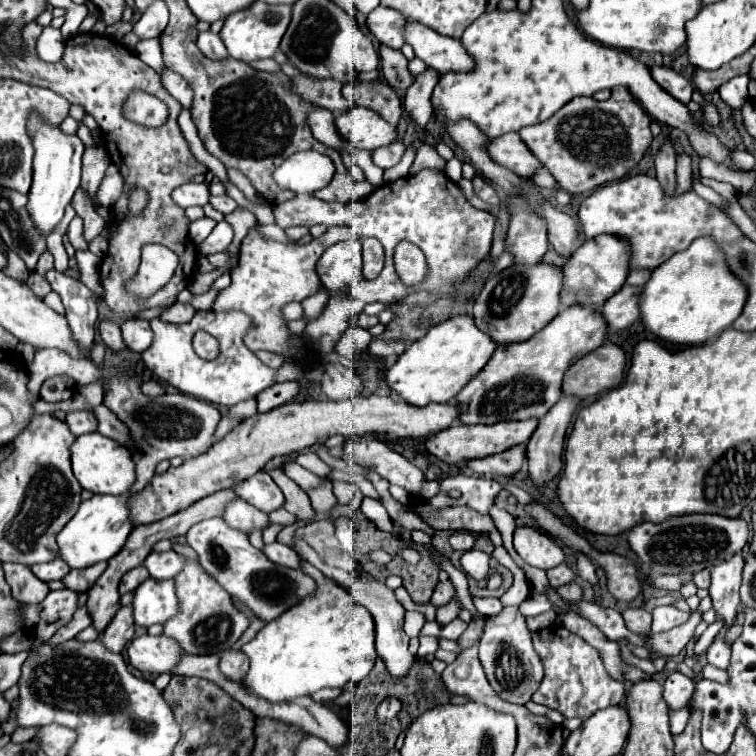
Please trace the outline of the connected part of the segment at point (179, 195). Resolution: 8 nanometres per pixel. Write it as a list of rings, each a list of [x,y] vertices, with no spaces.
[[[184,183],[184,185],[174,189],[172,199],[182,209],[192,207],[192,205],[204,207],[208,203],[208,199],[210,199],[210,191],[208,191],[206,183]]]

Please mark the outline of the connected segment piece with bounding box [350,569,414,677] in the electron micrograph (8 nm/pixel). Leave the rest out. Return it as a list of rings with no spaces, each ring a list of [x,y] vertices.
[[[360,569],[360,575],[354,579],[354,585],[350,587],[350,593],[354,597],[354,601],[360,605],[364,605],[372,617],[374,617],[374,625],[376,625],[376,651],[378,655],[386,661],[386,667],[390,671],[390,675],[394,677],[404,677],[414,661],[414,655],[408,651],[408,635],[404,633],[402,625],[404,625],[404,607],[398,603],[398,599],[394,597],[394,591],[384,583],[378,581],[374,575],[366,573]]]

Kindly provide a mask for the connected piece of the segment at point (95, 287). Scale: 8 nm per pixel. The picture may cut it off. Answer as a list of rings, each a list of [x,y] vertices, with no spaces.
[[[89,250],[76,251],[75,257],[81,276],[79,280],[92,290],[98,298],[102,298],[104,289],[99,282],[101,259]]]

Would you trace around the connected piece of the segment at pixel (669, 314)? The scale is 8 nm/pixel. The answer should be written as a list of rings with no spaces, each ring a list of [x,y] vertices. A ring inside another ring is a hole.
[[[700,237],[692,241],[688,249],[676,253],[674,257],[664,261],[658,269],[654,269],[640,299],[640,313],[646,329],[656,333],[660,339],[674,345],[702,345],[718,337],[724,329],[728,329],[732,321],[738,319],[738,313],[742,313],[744,303],[746,303],[746,285],[742,285],[742,281],[738,281],[736,275],[730,273],[726,257],[722,257],[722,251],[718,249],[718,245],[714,245],[714,239]]]

